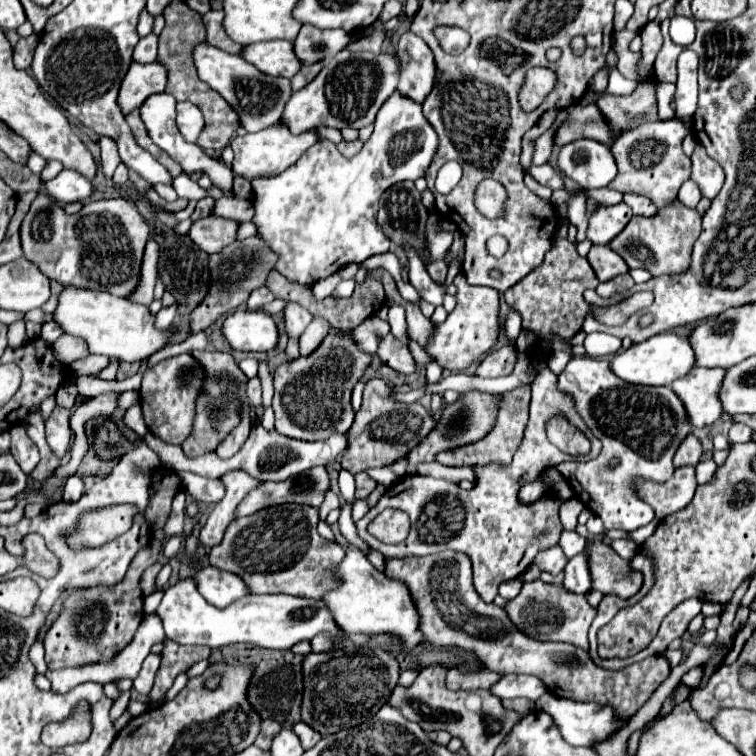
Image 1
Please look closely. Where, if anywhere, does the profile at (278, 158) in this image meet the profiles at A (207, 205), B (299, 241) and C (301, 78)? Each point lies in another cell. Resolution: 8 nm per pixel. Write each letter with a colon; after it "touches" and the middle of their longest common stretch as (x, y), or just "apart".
A: apart
B: touches (288, 166)
C: apart

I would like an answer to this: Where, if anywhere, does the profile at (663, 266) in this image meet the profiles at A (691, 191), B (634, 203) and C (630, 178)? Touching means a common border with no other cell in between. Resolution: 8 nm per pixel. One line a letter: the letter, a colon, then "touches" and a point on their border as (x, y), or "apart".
A: touches (684, 204)
B: touches (648, 215)
C: touches (667, 203)

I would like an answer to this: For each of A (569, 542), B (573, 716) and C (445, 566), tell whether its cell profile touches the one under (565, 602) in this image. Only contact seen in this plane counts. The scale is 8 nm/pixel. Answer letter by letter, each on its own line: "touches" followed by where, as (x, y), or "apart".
A: apart
B: apart
C: touches (536, 638)

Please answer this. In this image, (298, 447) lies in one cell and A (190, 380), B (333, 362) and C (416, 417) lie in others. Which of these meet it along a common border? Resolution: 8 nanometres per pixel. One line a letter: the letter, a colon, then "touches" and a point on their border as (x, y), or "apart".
A: touches (162, 440)
B: touches (307, 440)
C: touches (346, 444)

